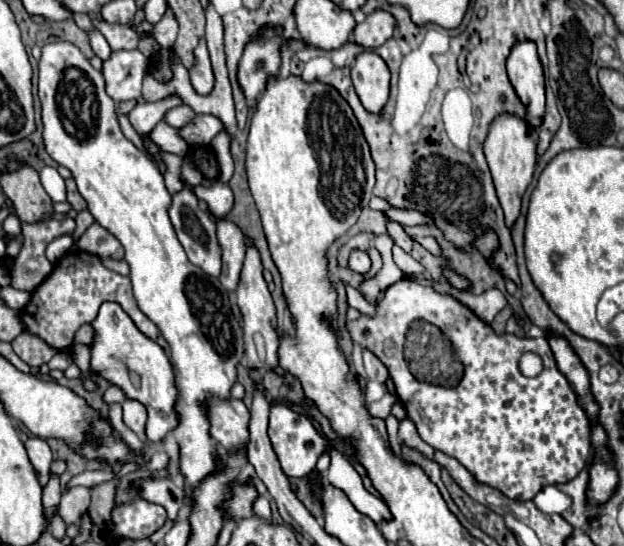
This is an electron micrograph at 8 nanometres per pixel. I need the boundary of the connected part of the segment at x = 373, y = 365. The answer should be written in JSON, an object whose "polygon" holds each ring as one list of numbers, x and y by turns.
{"polygon":[[363,351,363,363,365,363,365,375,369,381,377,381,377,383,385,383,387,381,387,369,385,365,369,351]]}

